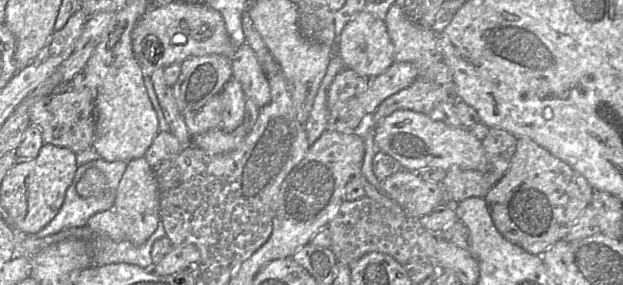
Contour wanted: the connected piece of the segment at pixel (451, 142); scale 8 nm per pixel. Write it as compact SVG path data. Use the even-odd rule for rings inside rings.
M397 110L387 116L373 130L374 142L380 152L386 153L397 160L401 167L411 172L419 172L425 168L441 168L447 171L452 166L464 170L484 171L488 169L482 142L472 135L465 127L451 127L441 121L430 119L429 115L412 110Z

